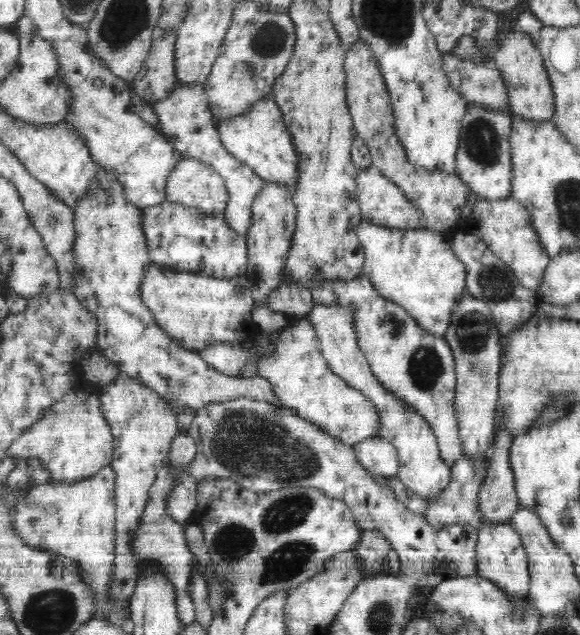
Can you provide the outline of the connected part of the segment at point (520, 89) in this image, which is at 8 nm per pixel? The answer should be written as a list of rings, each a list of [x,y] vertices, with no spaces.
[[[515,29],[514,32],[498,33],[497,45],[493,49],[478,51],[476,41],[469,36],[464,36],[451,49],[451,54],[459,56],[463,60],[484,62],[484,59],[487,58],[486,63],[501,72],[501,78],[508,91],[509,111],[512,114],[536,121],[551,120],[555,113],[553,88],[551,88],[543,58],[535,42],[536,39],[532,35]]]

